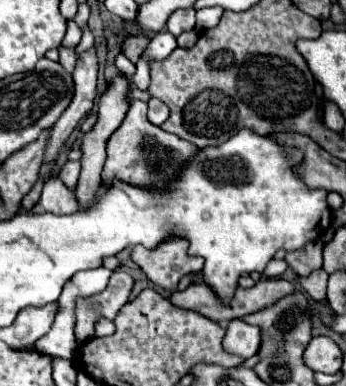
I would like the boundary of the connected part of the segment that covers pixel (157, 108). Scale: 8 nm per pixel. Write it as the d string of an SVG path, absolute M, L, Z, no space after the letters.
M151 97L148 101L148 119L154 125L161 126L169 117L169 108L160 100Z

